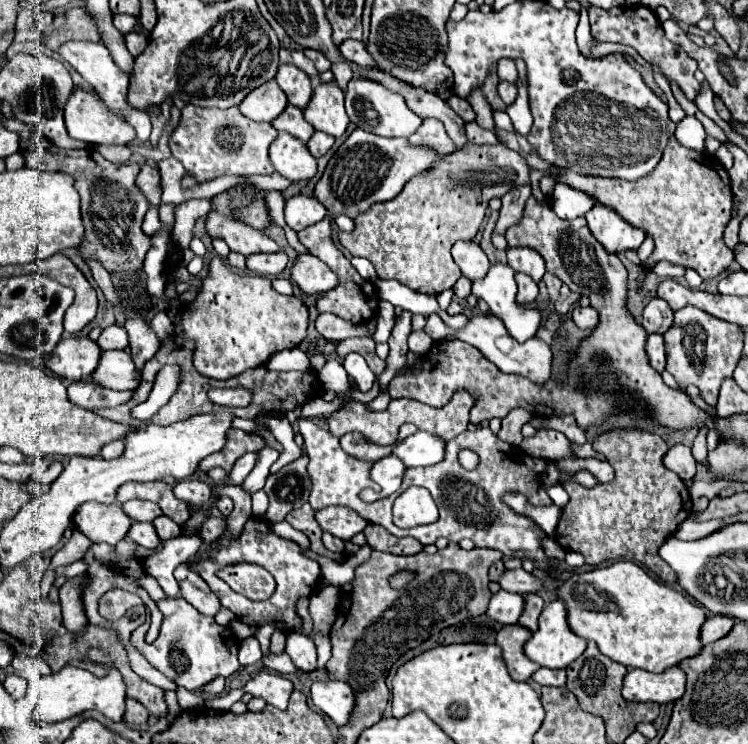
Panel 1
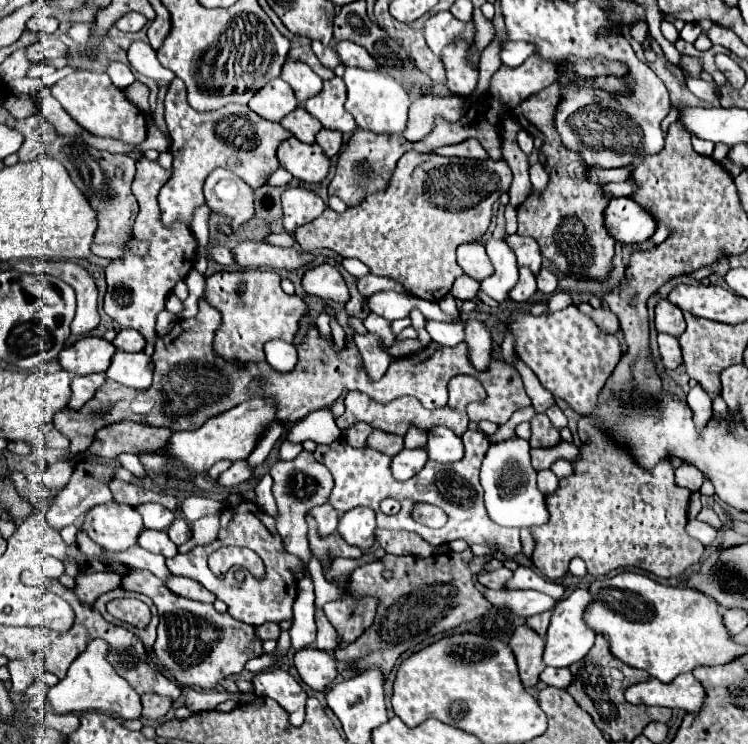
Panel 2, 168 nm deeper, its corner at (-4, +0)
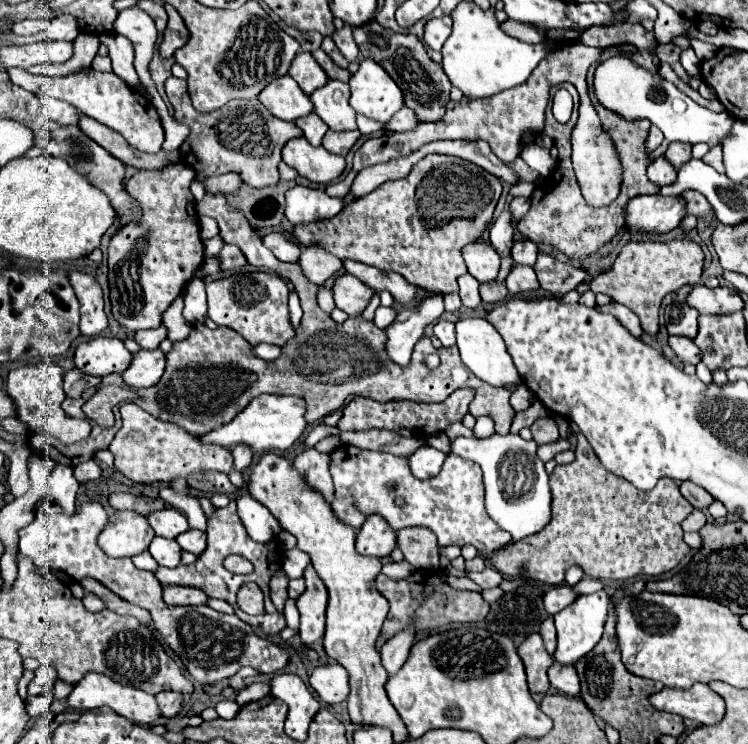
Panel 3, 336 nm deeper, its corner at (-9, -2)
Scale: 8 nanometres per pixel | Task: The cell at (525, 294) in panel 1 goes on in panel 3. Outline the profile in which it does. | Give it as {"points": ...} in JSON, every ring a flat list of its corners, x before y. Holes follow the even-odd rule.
{"points":[[514,264,510,274,506,276,504,280,510,296,514,294,520,294,520,292,530,292,530,290,538,290,540,284,536,280,536,272,532,266,520,266,520,264]]}

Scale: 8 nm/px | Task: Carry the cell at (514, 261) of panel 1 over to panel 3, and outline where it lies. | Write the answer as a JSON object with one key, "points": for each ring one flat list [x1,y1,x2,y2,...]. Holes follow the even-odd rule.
{"points":[[516,240,512,244,512,250,510,250,512,258,516,264,526,264,526,266,534,266,536,264,536,256,538,256,538,248,532,240]]}

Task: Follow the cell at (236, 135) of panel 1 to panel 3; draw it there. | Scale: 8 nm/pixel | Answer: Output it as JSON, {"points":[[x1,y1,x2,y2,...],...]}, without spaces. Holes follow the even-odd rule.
{"points":[[170,76,166,80,166,94,174,108,174,118,192,128,188,136,190,152,196,156,196,180,226,172,236,172,244,184,252,188,264,188,278,184,278,162,284,144,292,138,300,138,302,130,294,122,284,122,270,114,266,106,254,100,230,100,214,112,198,112,188,96,186,80]]}

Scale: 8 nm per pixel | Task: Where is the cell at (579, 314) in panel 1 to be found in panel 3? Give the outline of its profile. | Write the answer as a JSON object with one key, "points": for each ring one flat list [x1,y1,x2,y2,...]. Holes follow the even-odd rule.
{"points":[[610,304,610,314,614,314,614,316,616,316,616,318,618,318,618,320,632,332,632,336,640,338,640,336,644,334,638,316,632,314,626,306,622,306,622,304]]}

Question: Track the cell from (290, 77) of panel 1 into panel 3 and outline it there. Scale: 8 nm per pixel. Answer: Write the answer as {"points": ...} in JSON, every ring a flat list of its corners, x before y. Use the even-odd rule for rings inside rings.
{"points":[[298,52,288,74,298,82,298,86,304,90,304,94,312,94,316,88,324,86,324,82,328,82,326,72,322,70,322,66,314,60,314,56,310,52]]}

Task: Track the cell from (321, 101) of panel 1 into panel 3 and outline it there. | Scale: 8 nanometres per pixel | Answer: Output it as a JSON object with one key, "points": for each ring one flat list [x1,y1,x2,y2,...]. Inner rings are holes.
{"points":[[328,80,310,94,314,112,328,124,330,130,356,130,356,112,348,104,350,86,340,80]]}

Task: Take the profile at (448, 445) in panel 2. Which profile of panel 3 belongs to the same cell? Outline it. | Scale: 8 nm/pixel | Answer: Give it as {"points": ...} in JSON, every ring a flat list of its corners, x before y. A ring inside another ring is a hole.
{"points":[[492,434,488,438,456,438,452,440,452,454,480,464,486,486,486,510,508,530,514,540,522,540,540,532,550,520,550,484,544,462,536,456,538,444,534,440,522,440,516,434]]}

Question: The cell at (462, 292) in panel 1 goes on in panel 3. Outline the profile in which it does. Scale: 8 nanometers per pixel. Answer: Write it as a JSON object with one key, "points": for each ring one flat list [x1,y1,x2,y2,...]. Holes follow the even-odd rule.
{"points":[[464,274,458,278,458,286,460,286,460,298,462,304,468,308,476,308,480,304,480,294,478,294,478,280,470,274]]}

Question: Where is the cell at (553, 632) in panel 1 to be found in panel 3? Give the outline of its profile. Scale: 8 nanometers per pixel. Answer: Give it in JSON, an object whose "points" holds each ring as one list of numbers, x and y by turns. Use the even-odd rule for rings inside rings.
{"points":[[602,590,602,592,578,596,568,608,560,610,558,614,554,614,556,630,558,630,558,648,556,648,554,660,558,660,560,664,576,664,576,660,586,656,598,644,598,640,602,636,606,614,608,614,608,606,610,606,610,598]]}

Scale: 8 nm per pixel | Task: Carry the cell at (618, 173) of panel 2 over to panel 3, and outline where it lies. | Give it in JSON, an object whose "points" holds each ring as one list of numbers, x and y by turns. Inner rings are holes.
{"points":[[612,56,598,64,594,72,594,96,596,100,610,112,620,114,624,120,650,120,654,126,658,126,664,132,663,143,650,154,652,158,658,158,667,150,668,142,680,140,688,144,706,142,716,144,728,136,728,128,732,126,732,116,728,112,716,114,708,108,698,106,692,98,688,98,682,90,678,90,676,84,660,78,660,74,652,74,650,70,638,66,630,56]]}

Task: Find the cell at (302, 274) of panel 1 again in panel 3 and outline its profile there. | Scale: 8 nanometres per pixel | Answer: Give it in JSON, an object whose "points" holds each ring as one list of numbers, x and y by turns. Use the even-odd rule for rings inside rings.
{"points":[[348,274,338,276,332,290,334,290,336,308,344,310,348,316,360,316,368,306,368,302,372,300,372,296,376,294,374,288,366,286,356,276,348,276]]}

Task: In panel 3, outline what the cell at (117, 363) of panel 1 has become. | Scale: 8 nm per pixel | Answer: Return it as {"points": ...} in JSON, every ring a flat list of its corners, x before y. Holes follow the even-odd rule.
{"points":[[156,348,156,350,140,350,134,354,132,364,128,370,124,370,122,378,130,388,148,388,158,384,158,380,164,374,166,366,166,354]]}

